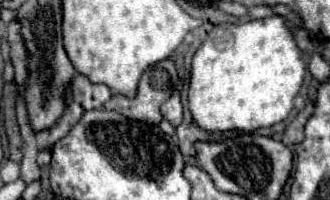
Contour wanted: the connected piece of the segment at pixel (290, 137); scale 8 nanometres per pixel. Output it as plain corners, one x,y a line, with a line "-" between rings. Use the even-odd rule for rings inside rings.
309,101
309,103
305,105
305,109
299,111
299,115
287,125
285,135
283,135
283,143
285,143
285,145
297,145
297,143
301,143
301,139
305,137
305,135
303,135
303,127
305,127
305,123
307,123
307,119
309,119
311,115
313,115
313,103

